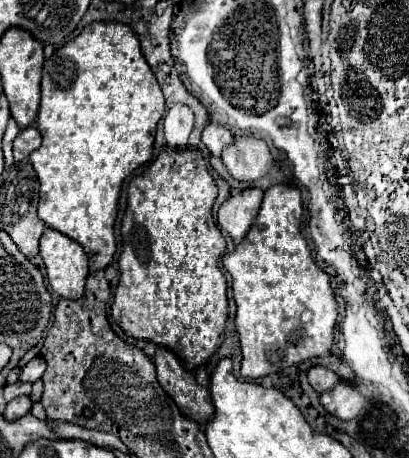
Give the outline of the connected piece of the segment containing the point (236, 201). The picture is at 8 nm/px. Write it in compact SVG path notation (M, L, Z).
M245 188L241 192L231 192L231 196L221 204L217 212L219 226L225 228L235 242L243 240L253 220L257 218L261 200L263 190L259 188Z

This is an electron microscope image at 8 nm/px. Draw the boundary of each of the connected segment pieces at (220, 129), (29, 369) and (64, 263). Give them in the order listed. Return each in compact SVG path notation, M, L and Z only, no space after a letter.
M209 122L201 134L201 142L209 148L211 154L221 154L221 150L233 142L233 134L219 122Z
M33 358L25 368L23 368L23 374L21 374L21 382L37 382L41 376L43 376L43 372L45 372L45 368L47 368L47 364L43 362L43 358Z
M47 228L41 236L41 258L47 268L49 286L61 298L77 300L83 296L89 264L81 244Z

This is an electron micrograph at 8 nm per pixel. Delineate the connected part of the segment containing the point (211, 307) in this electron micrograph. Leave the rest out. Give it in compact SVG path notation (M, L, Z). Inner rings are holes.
M167 146L141 176L131 180L127 192L129 206L121 224L121 278L115 290L111 316L127 336L165 346L187 366L187 370L193 370L205 364L219 350L225 338L225 320L229 312L227 280L219 270L219 258L225 254L225 240L211 214L217 198L215 180L199 150L177 150Z

